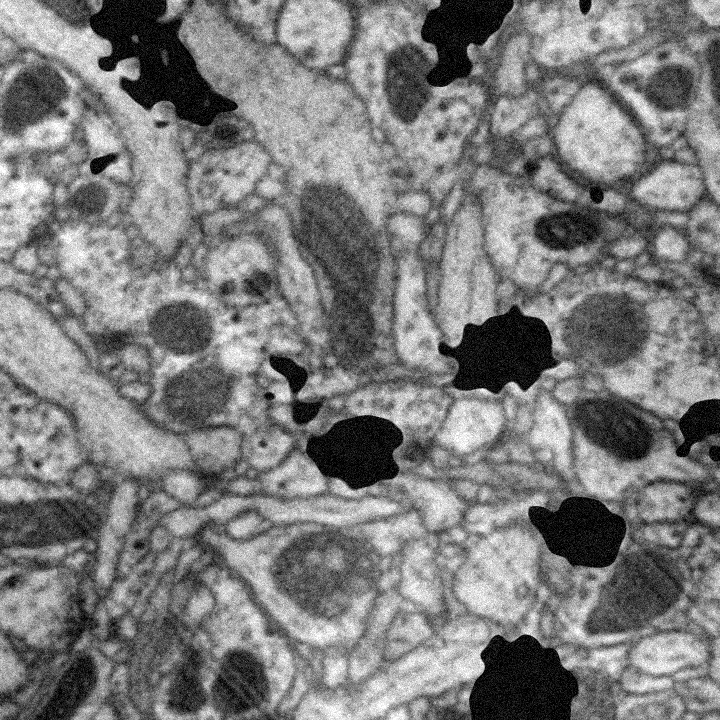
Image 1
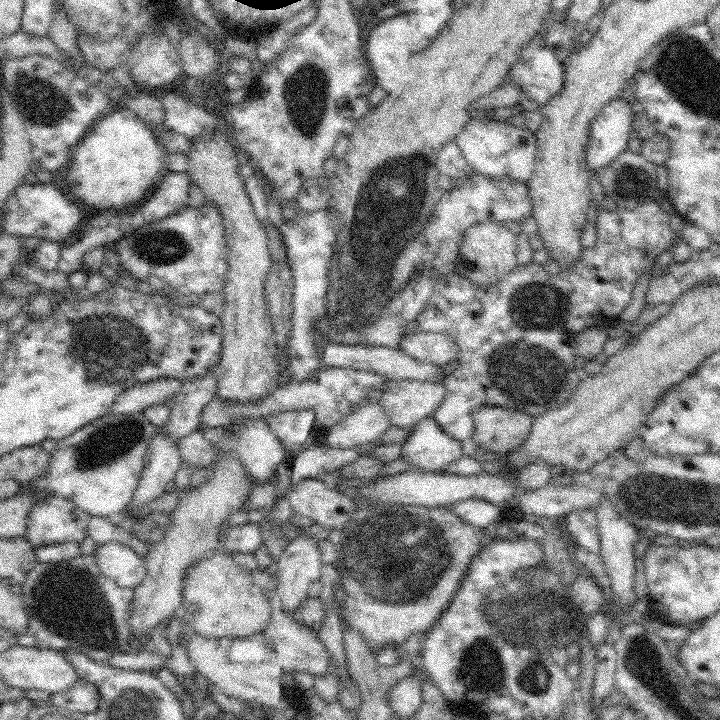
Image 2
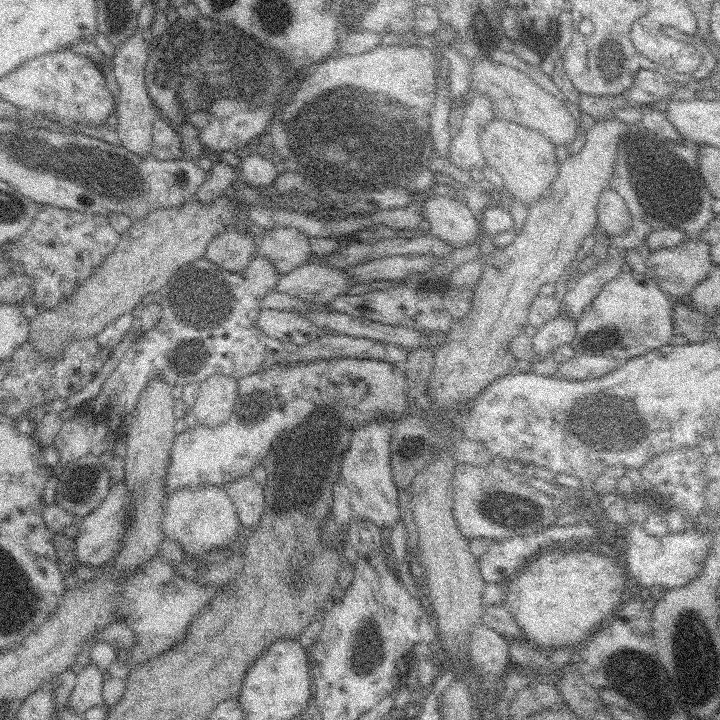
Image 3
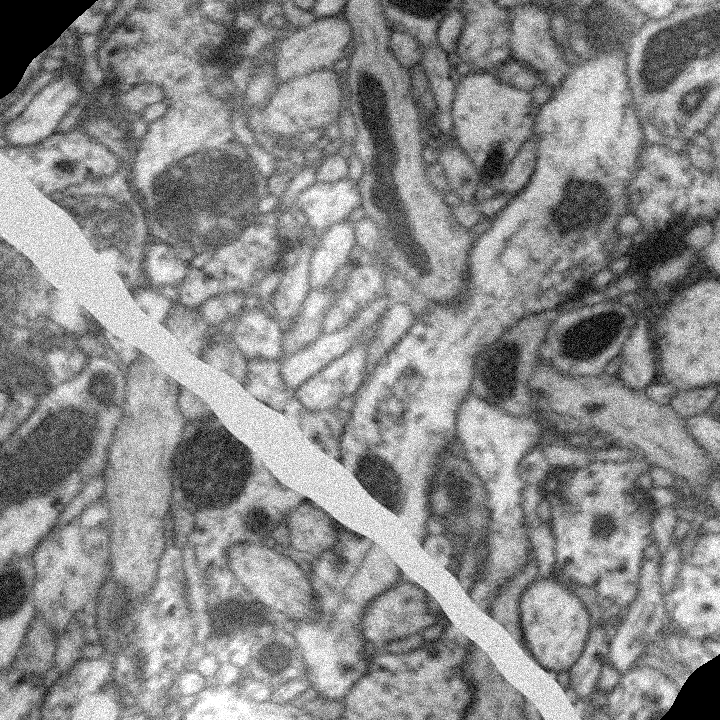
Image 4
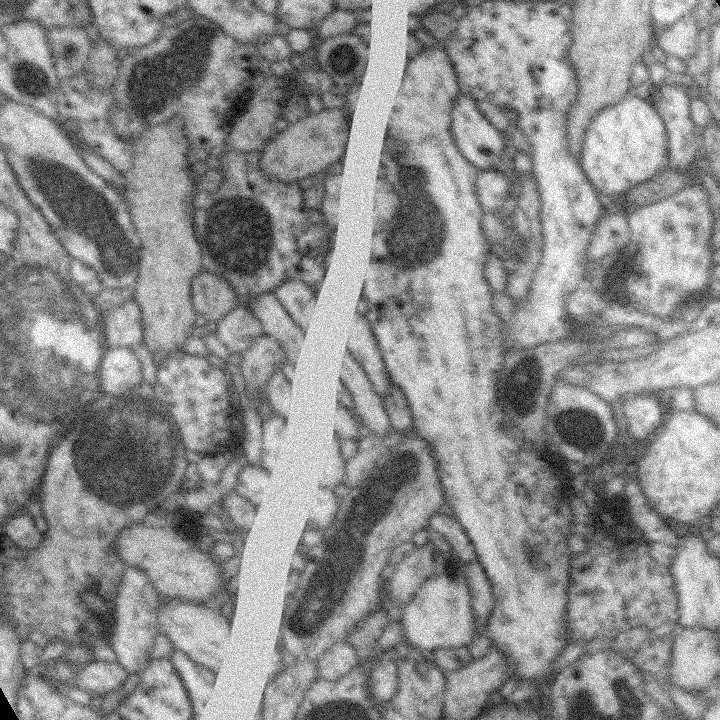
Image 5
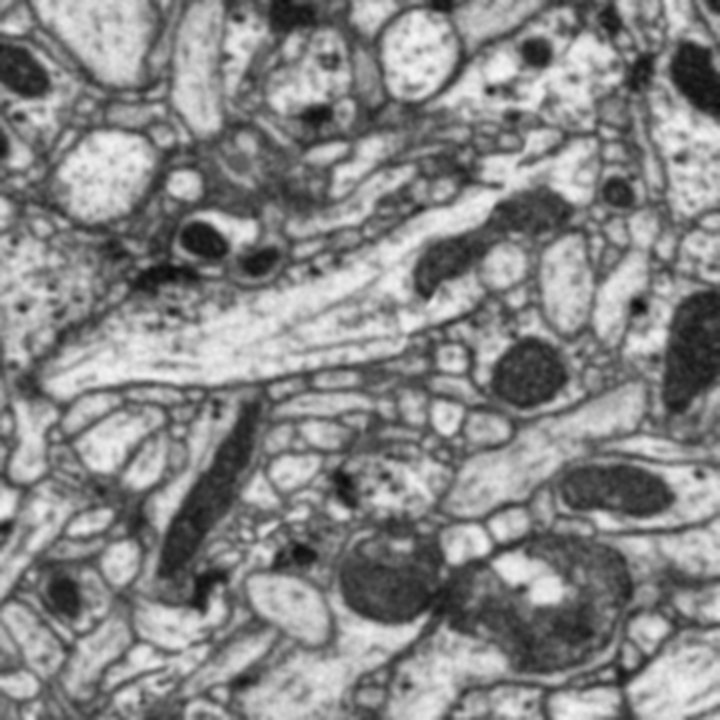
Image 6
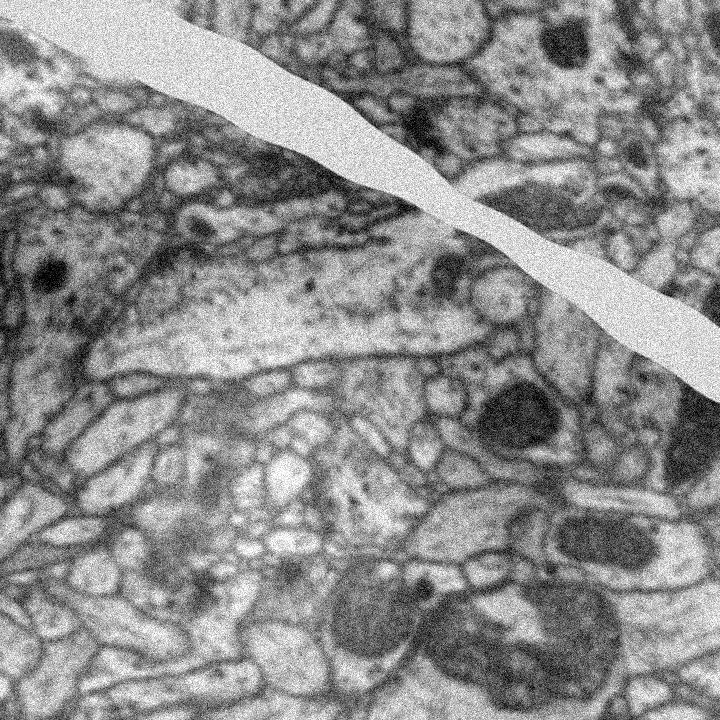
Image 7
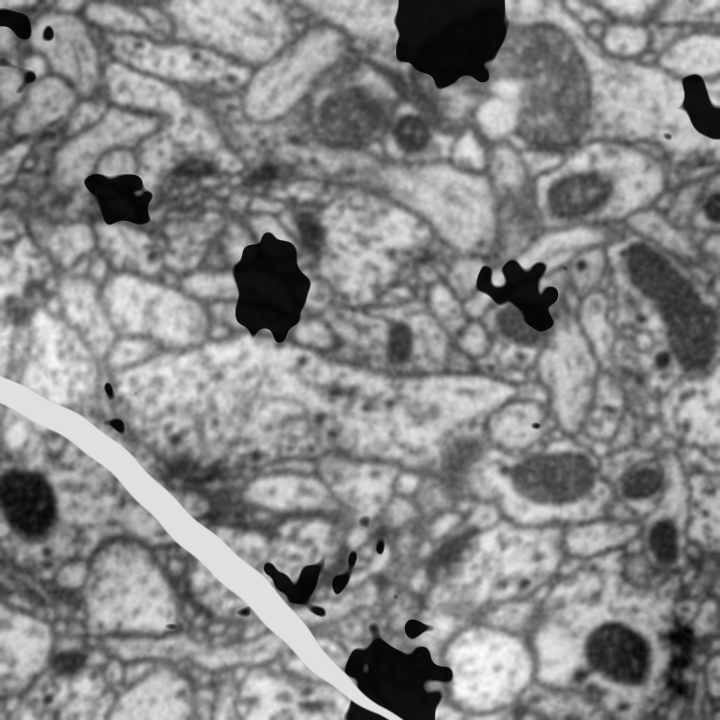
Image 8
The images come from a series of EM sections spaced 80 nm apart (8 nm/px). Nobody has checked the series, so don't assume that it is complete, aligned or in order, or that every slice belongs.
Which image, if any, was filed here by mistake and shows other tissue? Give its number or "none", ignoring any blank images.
none

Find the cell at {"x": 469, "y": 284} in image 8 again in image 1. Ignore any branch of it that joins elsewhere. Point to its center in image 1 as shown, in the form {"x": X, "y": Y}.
{"x": 214, "y": 449}

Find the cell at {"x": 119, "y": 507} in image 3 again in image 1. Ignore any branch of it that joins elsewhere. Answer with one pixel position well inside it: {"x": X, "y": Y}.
{"x": 105, "y": 149}

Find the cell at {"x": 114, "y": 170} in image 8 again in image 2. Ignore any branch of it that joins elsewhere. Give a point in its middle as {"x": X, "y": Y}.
{"x": 125, "y": 568}

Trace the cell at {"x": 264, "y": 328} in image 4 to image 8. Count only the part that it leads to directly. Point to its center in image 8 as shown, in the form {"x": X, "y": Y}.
{"x": 446, "y": 307}

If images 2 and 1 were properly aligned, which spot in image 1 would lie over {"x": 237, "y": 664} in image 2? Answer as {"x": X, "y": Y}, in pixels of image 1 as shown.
{"x": 478, "y": 644}

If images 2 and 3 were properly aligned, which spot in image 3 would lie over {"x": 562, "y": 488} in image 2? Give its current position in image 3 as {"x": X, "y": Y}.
{"x": 180, "y": 186}

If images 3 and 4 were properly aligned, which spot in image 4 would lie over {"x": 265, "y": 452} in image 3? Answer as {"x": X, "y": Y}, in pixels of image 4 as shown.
{"x": 419, "y": 507}

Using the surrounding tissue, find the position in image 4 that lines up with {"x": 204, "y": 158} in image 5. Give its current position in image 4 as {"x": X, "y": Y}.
{"x": 171, "y": 538}

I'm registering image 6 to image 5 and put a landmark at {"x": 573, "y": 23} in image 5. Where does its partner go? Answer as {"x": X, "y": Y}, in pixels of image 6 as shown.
{"x": 538, "y": 25}

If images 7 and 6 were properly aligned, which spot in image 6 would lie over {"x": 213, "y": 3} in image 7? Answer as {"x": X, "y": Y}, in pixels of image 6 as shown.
{"x": 179, "y": 66}

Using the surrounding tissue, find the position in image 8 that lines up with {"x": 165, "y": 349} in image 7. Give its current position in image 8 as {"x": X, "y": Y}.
{"x": 173, "y": 374}

